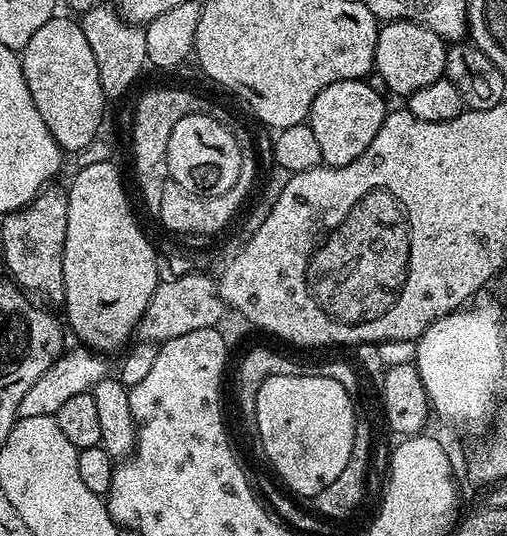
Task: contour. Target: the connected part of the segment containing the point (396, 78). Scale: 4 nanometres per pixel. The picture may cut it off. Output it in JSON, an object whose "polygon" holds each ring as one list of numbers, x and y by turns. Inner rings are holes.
{"polygon":[[394,19,386,22,377,32,373,65,375,74,383,77,385,91,407,97,431,81,439,81,445,73,446,40,440,39,430,29,406,19]]}

